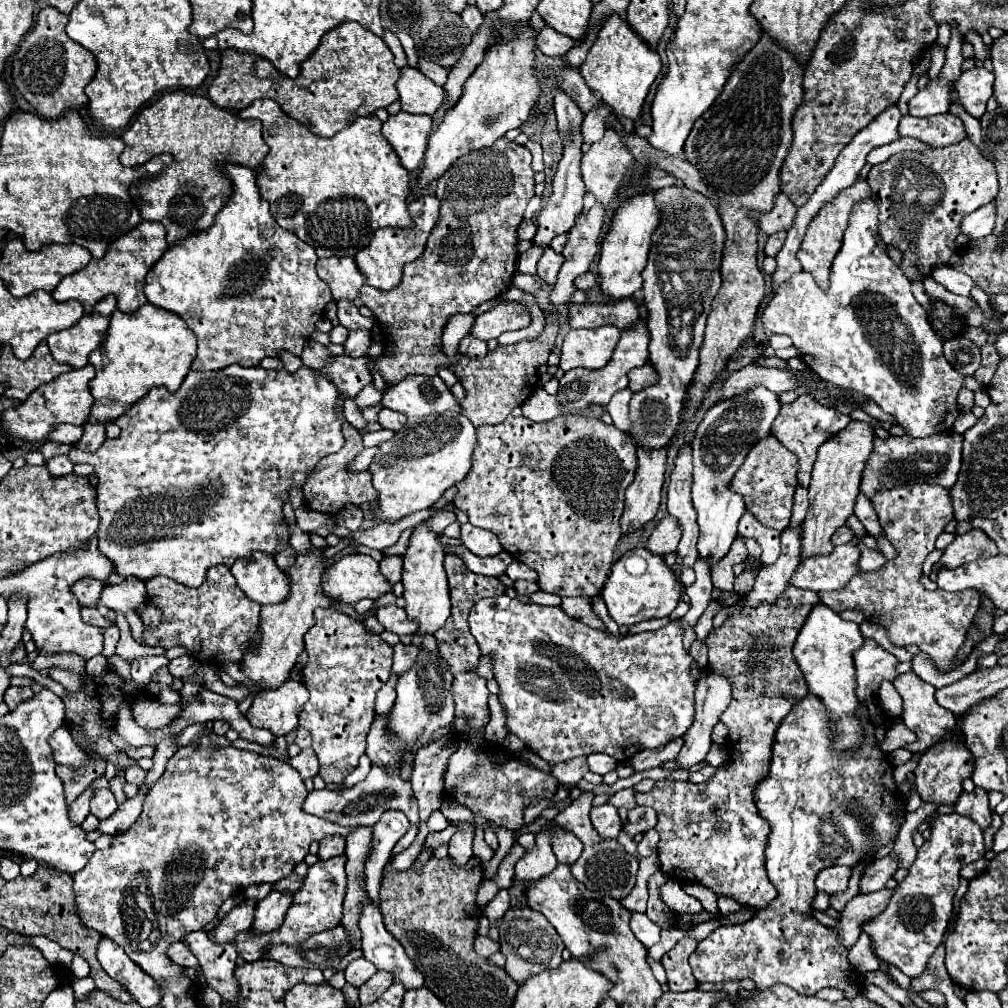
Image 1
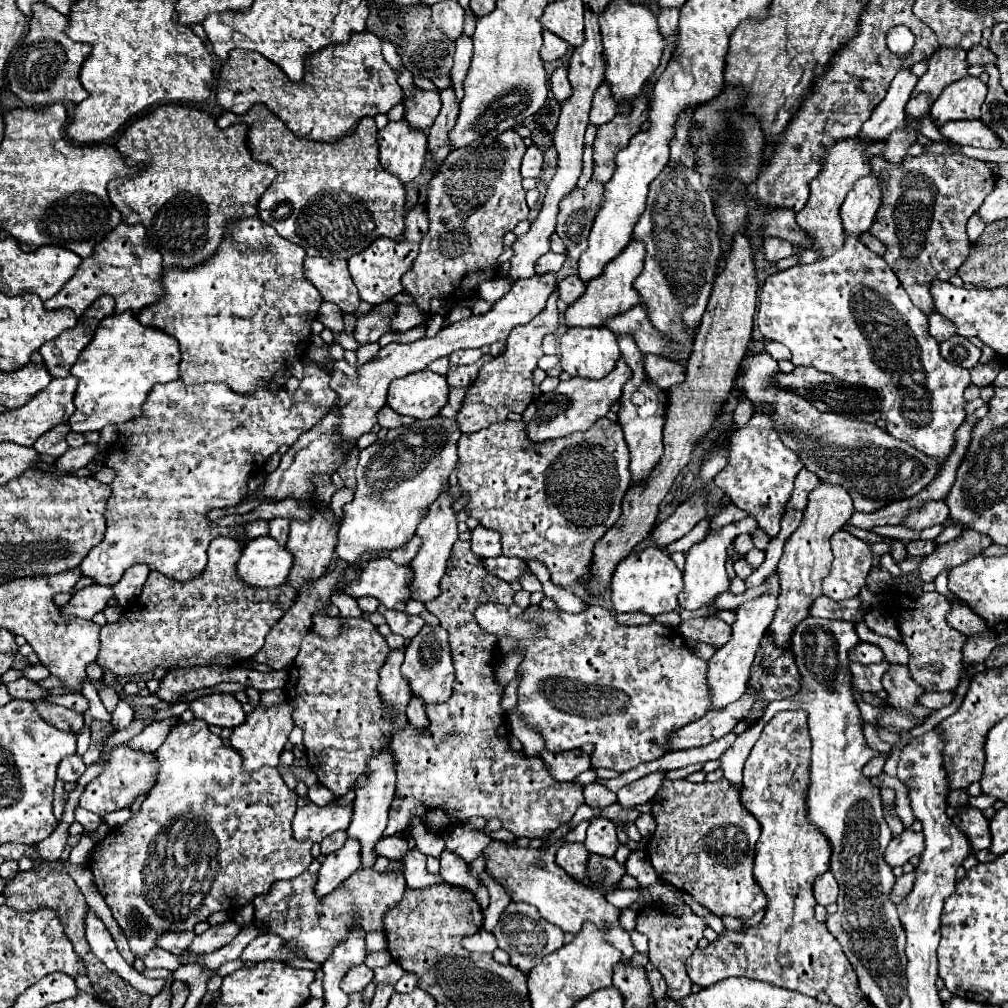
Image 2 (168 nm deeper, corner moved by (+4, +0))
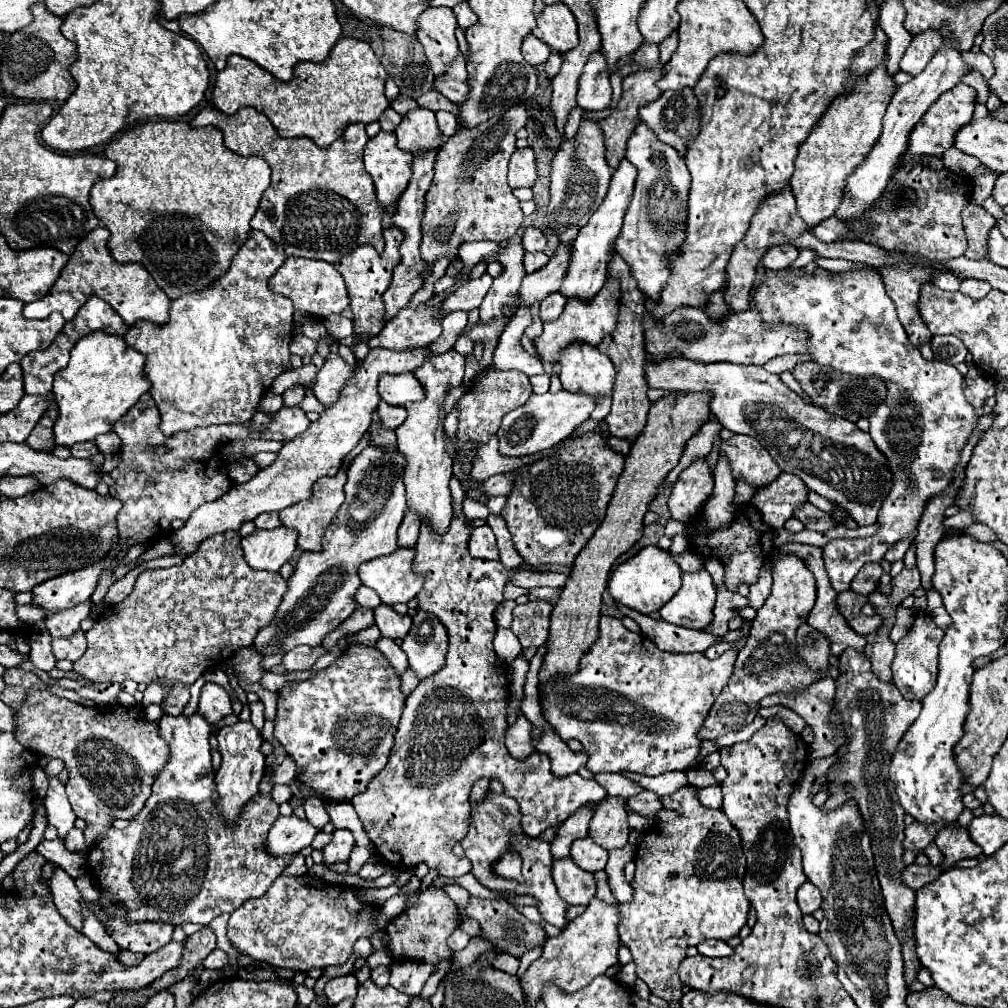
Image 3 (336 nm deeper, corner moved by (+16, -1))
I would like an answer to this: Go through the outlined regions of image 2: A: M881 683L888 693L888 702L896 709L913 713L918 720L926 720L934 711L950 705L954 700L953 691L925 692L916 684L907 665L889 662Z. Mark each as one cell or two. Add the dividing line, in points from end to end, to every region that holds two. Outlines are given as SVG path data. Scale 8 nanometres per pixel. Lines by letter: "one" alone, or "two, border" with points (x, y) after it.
A: two, border (924, 691), (919, 696), (918, 703), (926, 706), (932, 712)

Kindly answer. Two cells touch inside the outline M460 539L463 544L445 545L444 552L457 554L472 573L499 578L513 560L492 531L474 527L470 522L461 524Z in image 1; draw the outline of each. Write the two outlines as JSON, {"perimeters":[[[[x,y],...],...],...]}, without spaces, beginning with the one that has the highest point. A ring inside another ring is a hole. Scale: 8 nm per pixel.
{"perimeters":[[[[470,522],[461,524],[460,539],[465,548],[478,557],[492,557],[503,551],[500,540],[492,531],[474,527]]],[[[463,544],[445,545],[443,548],[446,554],[457,554],[458,557],[462,558],[464,565],[472,573],[490,578],[499,578],[500,575],[504,575],[505,569],[513,560],[512,555],[505,550],[492,557],[478,557],[469,552]]]]}

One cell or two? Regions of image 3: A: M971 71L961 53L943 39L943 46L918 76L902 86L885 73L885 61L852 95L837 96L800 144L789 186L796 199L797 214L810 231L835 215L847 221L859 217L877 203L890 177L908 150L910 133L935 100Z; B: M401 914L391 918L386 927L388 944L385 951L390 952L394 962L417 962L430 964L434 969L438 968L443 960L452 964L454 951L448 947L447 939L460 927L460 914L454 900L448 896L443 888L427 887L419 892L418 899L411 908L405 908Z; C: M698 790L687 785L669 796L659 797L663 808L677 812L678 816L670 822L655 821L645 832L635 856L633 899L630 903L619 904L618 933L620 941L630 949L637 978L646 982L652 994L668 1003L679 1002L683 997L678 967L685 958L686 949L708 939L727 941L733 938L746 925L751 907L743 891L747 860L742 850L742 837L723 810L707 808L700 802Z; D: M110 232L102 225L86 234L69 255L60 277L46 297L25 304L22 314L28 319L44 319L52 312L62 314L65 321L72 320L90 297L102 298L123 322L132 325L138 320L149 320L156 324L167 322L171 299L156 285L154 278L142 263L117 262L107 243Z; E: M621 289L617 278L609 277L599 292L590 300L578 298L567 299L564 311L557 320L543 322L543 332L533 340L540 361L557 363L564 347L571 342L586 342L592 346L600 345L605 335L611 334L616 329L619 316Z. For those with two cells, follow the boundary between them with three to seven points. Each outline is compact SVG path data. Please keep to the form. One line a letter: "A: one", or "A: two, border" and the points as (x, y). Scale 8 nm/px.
A: two, border (897, 86), (883, 113), (879, 136), (864, 159), (844, 180), (843, 193), (834, 214)
B: one
C: one
D: one
E: one

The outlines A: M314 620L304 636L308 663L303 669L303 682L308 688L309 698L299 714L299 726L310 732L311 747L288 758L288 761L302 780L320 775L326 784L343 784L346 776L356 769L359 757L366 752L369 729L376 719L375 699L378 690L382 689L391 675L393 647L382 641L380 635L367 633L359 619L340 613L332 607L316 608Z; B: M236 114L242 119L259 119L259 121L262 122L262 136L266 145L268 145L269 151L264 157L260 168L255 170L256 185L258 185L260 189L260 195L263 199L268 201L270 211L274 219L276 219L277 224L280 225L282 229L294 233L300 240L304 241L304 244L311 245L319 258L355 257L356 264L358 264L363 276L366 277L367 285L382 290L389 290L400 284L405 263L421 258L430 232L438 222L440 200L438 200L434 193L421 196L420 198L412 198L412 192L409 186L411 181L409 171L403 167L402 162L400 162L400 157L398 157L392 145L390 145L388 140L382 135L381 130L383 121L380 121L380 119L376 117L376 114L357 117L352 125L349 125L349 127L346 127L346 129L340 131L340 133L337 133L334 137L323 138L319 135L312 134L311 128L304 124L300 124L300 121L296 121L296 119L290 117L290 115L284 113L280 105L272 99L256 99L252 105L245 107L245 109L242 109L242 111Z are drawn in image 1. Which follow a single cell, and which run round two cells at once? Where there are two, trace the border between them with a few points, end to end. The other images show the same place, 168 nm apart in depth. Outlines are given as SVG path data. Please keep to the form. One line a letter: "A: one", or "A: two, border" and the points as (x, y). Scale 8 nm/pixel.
A: two, border (311, 746), (317, 756), (317, 774)
B: two, border (412, 198), (408, 202), (407, 207), (412, 223), (406, 227), (379, 228), (355, 256)

